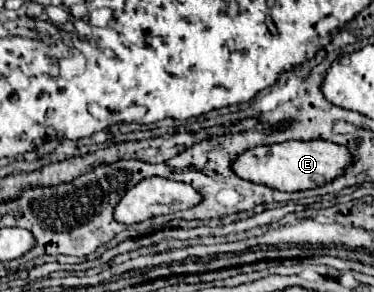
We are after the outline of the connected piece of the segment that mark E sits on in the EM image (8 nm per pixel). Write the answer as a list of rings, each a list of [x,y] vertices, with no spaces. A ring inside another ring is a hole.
[[[293,140],[293,142],[249,148],[233,160],[231,168],[239,178],[277,188],[281,192],[295,192],[331,182],[333,178],[343,174],[343,170],[351,164],[351,160],[353,156],[349,156],[349,150],[341,148],[339,144],[327,140],[309,140],[309,142]]]

